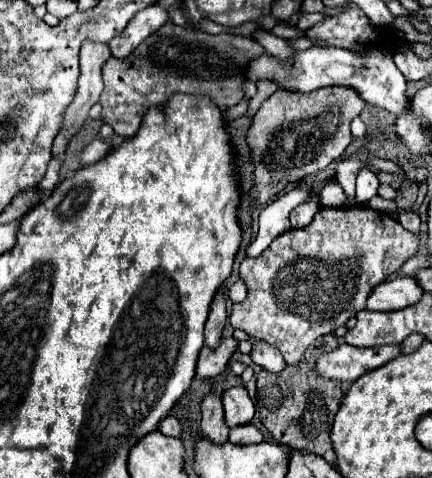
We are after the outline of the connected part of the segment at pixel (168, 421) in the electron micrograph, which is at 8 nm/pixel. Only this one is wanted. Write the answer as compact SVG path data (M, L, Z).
M166 417L162 423L160 423L160 431L166 435L166 437L180 437L182 429L180 429L180 423L176 417Z

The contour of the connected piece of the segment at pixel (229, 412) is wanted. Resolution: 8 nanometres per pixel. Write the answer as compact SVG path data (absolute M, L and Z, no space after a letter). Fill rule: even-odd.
M242 385L232 387L222 395L222 407L224 407L224 419L228 427L248 425L254 417L254 403L250 401Z

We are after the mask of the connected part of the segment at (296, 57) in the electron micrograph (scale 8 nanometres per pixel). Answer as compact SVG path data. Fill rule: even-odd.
M310 47L306 51L296 51L294 55L284 59L262 53L252 61L248 61L246 77L248 81L268 79L286 91L302 91L302 93L330 85L350 87L368 105L382 107L394 115L402 115L404 111L408 111L410 105L406 97L406 79L394 65L390 51L370 51L368 55L356 55L352 51L344 51L338 47Z

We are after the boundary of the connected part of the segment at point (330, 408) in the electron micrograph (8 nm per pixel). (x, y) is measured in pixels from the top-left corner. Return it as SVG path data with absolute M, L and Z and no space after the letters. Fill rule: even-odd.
M324 335L310 343L298 365L286 365L286 369L280 373L258 373L256 401L260 409L260 421L276 443L314 455L324 455L328 449L332 449L330 429L342 403L342 387L340 383L324 383L324 379L316 379L314 367L320 353L332 351L336 347L338 339L334 335Z

